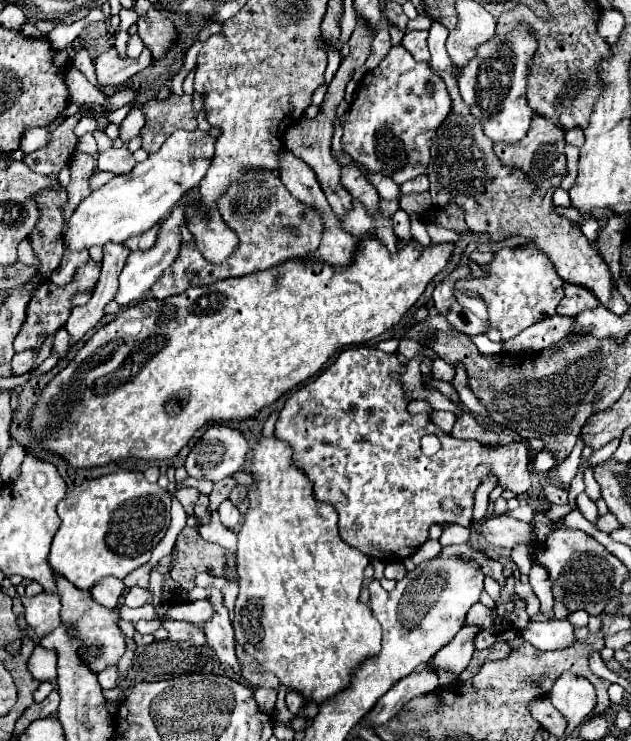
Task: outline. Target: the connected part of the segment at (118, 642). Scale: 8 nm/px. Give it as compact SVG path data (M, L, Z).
M58 577L56 581L58 585L58 595L60 595L60 601L62 601L62 611L60 611L60 617L62 617L62 623L68 625L68 635L72 639L78 639L82 641L80 649L78 649L78 657L80 661L92 669L92 673L102 673L102 669L106 667L112 667L118 663L118 659L124 655L126 651L126 641L124 641L124 633L120 631L118 627L118 621L120 621L120 607L114 607L114 609L108 609L108 607L102 607L100 603L96 603L90 595L90 591L80 591L76 589L72 583L64 581L64 577Z

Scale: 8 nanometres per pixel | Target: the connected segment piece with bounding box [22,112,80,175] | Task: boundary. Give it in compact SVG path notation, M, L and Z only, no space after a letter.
M80 112L64 119L64 123L54 131L52 141L34 153L24 155L24 165L28 165L34 173L42 175L58 175L66 165L70 165L72 155L76 151L78 137L74 135L74 127L80 119Z

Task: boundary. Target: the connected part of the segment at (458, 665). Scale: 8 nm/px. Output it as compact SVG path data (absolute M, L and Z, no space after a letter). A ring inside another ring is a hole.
M462 627L456 633L456 637L448 645L444 645L444 649L440 649L436 657L432 657L432 661L428 661L428 667L432 667L436 673L446 671L446 673L460 675L468 667L470 657L474 653L472 639L476 633L478 627Z

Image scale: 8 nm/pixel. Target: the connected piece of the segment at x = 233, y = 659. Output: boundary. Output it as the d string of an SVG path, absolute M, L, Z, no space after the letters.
M208 587L208 599L214 603L216 615L204 625L208 645L216 651L222 665L230 667L236 675L242 673L242 665L234 649L234 631L228 619L228 609L222 605L222 593L214 587Z

